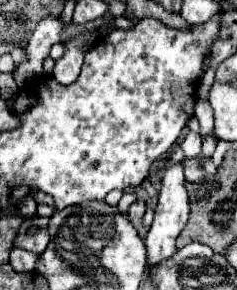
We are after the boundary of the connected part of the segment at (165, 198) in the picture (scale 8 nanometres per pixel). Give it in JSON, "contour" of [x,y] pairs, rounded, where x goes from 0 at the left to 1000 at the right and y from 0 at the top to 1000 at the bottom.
{"contour":[[[738,562],[696,590],[696,603],[679,617],[679,659],[671,659],[671,700],[654,721],[654,755],[646,755],[637,790],[620,803],[620,824],[612,824],[620,879],[629,879],[629,921],[662,914],[671,900],[722,886],[747,866],[738,824],[772,797],[789,755],[797,755],[797,686],[789,686],[789,652],[781,652],[772,562]]]}

